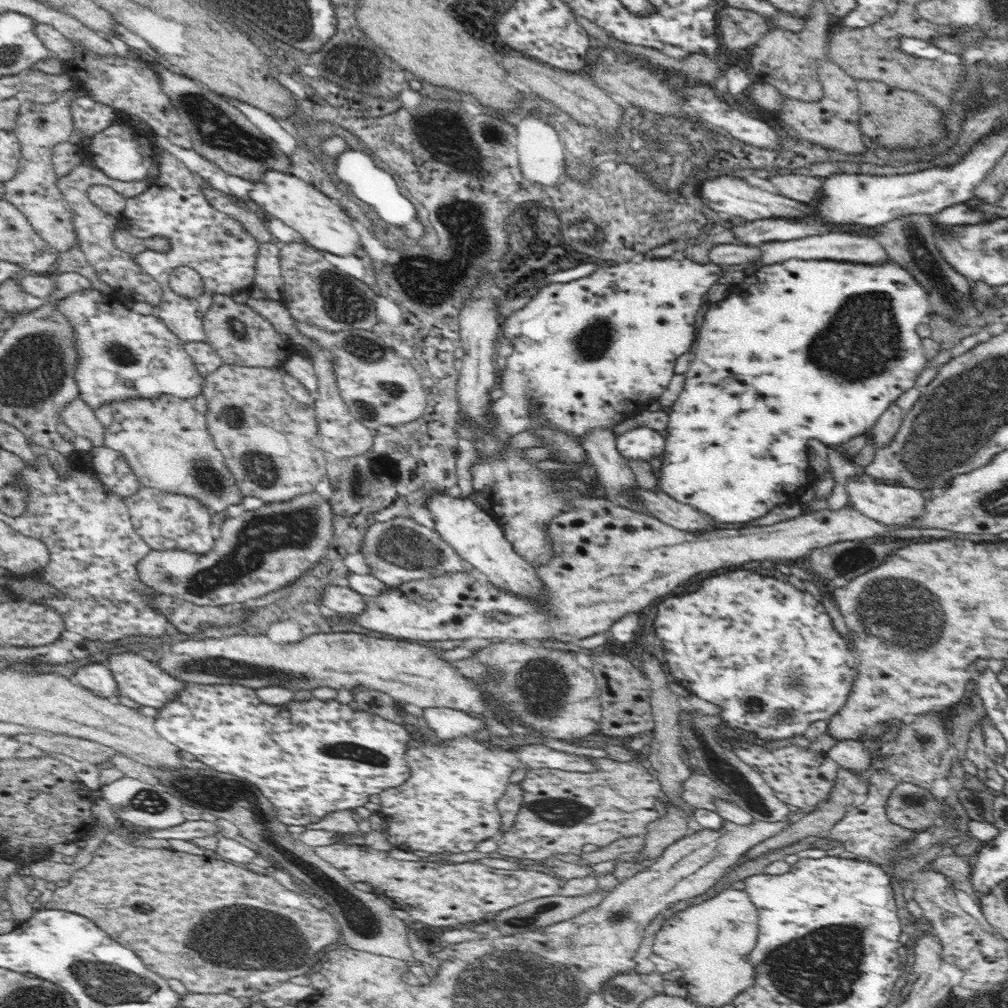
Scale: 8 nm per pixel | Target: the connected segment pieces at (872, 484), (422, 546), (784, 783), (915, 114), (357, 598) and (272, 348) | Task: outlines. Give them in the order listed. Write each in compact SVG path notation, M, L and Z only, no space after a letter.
M866 474L851 478L845 490L854 508L864 516L888 527L910 527L910 524L916 520L916 516L924 513L924 508L926 508L926 499L922 497L919 489L908 488L894 482L879 482Z
M394 517L394 520L376 522L367 529L359 553L365 557L371 574L389 587L427 579L436 576L437 572L443 575L446 572L464 572L469 569L463 557L440 534L416 523L413 518Z
M738 741L734 744L732 752L764 777L776 798L787 805L805 810L814 809L818 804L830 798L832 786L835 784L837 772L840 769L840 765L837 765L826 754L808 751L806 747L797 745L768 750L765 745Z
M856 79L858 90L859 129L878 148L916 148L937 142L944 134L941 111L915 91L890 87L882 81Z
M327 586L321 594L321 605L344 615L360 614L366 606L364 595L350 587Z
M213 296L212 306L204 314L203 329L207 334L207 343L223 358L225 364L281 368L286 358L284 351L289 345L288 340L263 316L244 302L232 299L232 296Z

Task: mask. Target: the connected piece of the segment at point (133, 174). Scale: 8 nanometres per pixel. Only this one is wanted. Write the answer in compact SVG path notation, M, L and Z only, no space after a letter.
M113 124L98 132L86 146L87 154L93 164L106 176L121 181L138 181L148 177L150 166L156 163L156 148L152 140L145 140L138 130L123 124Z

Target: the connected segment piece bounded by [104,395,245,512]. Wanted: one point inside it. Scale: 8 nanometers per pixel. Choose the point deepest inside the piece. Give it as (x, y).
(166, 442)

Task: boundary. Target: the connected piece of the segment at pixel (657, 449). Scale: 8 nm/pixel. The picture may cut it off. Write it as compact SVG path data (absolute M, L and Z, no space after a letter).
M642 426L618 436L616 448L626 460L649 462L663 454L665 439L658 431Z

